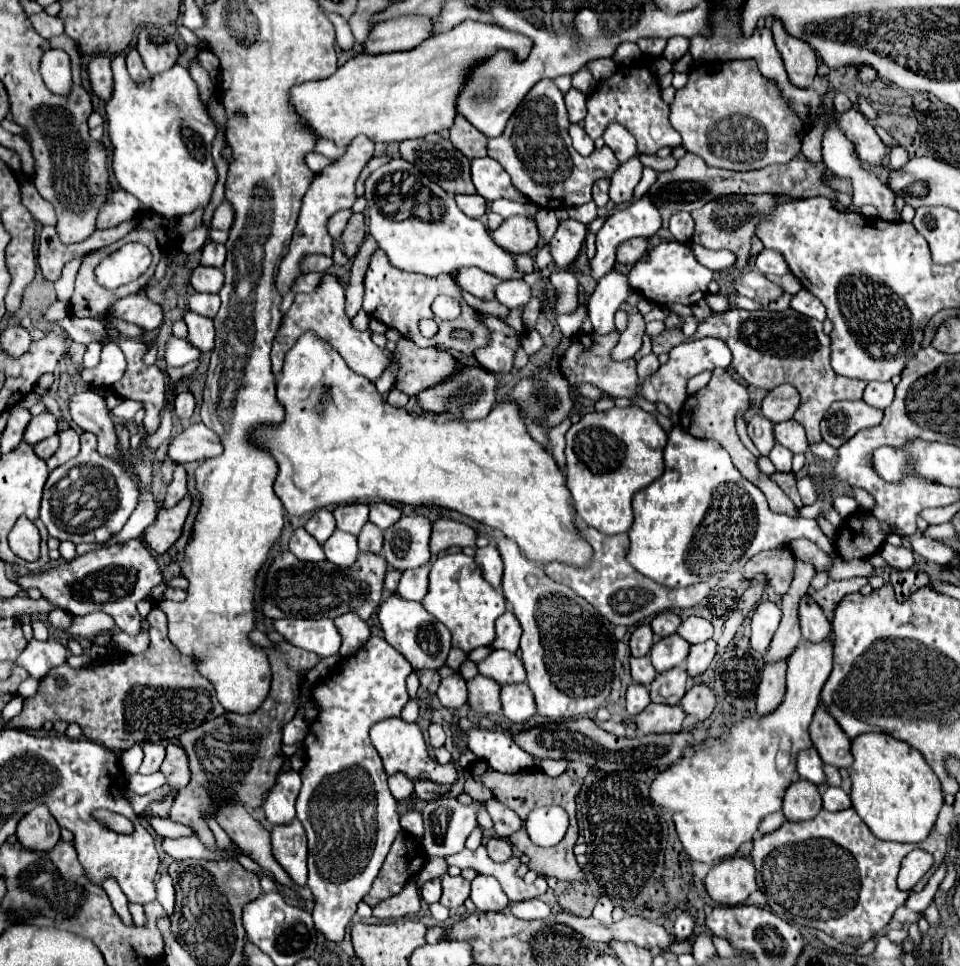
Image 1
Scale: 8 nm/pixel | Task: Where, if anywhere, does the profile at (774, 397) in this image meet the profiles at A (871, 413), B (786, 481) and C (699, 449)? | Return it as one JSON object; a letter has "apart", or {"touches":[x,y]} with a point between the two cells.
{"A":"apart","B":"apart","C":"apart"}

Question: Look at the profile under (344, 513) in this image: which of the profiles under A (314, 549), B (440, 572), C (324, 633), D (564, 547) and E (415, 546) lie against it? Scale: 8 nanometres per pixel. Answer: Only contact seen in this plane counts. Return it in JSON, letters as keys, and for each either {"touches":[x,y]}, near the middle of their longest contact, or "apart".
{"A":"apart","B":"apart","C":"apart","D":{"touches":[351,503]},"E":"apart"}

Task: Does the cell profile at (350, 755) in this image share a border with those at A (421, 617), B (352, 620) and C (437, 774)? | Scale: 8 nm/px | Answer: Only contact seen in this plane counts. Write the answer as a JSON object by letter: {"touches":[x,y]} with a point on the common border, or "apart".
{"A":{"touches":[399,652]},"B":{"touches":[356,649]},"C":{"touches":[373,744]}}

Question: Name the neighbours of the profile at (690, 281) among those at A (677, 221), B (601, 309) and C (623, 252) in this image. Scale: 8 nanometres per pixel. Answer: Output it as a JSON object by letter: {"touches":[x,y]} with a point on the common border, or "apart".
{"A":{"touches":[680,242]},"B":{"touches":[627,281]},"C":{"touches":[637,260]}}

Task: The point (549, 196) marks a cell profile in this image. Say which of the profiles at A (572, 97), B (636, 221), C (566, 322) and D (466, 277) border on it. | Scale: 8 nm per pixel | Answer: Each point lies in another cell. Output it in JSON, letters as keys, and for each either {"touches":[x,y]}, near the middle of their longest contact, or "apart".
{"A":{"touches":[566,109]},"B":"apart","C":"apart","D":"apart"}

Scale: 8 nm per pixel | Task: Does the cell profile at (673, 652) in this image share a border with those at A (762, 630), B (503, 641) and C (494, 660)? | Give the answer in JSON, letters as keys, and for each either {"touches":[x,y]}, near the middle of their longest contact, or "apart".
{"A":"apart","B":"apart","C":"apart"}

